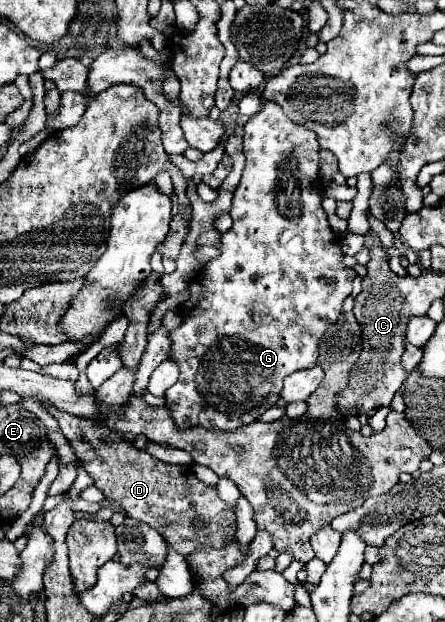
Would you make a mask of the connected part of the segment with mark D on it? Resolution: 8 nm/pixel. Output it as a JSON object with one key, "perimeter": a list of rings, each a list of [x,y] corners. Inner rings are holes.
{"perimeter":[[[39,397],[33,399],[39,401],[43,409],[57,419],[63,435],[75,449],[85,471],[95,479],[95,485],[105,493],[105,497],[119,503],[127,515],[155,527],[163,535],[163,539],[171,541],[181,555],[187,557],[203,545],[221,547],[223,543],[235,539],[237,525],[233,509],[217,495],[215,487],[209,487],[195,477],[191,465],[185,467],[163,463],[157,457],[139,451],[131,441],[125,441],[119,433],[111,435],[111,443],[103,443],[103,435],[107,435],[105,425],[93,423],[91,419],[75,417],[71,413],[61,413],[57,407],[51,407],[51,403]],[[199,515],[209,525],[209,531],[205,531],[205,535],[197,533],[191,527],[191,519]]]}

